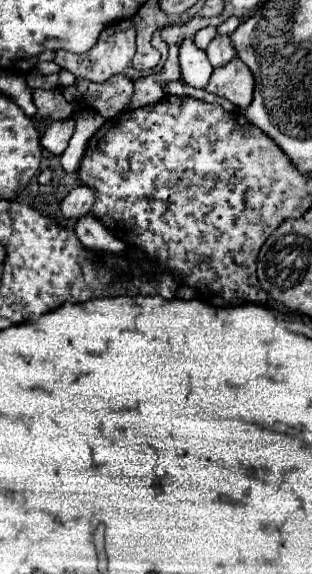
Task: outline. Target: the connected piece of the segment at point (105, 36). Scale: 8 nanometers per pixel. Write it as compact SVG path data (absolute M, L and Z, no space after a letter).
M120 20L116 24L112 24L110 28L106 28L100 36L98 42L94 44L94 48L90 48L84 54L74 54L74 52L66 52L66 50L58 50L54 56L54 62L72 72L76 78L86 78L90 82L98 82L104 84L106 80L110 80L116 74L126 74L132 76L134 74L134 66L132 66L132 58L134 58L134 22L132 20Z

